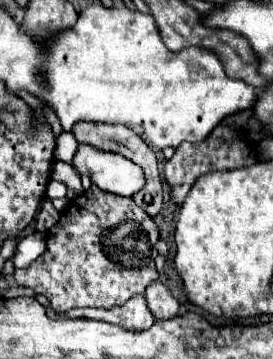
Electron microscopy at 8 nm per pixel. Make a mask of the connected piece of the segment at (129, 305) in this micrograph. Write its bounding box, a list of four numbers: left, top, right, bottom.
[46,293,155,329]

